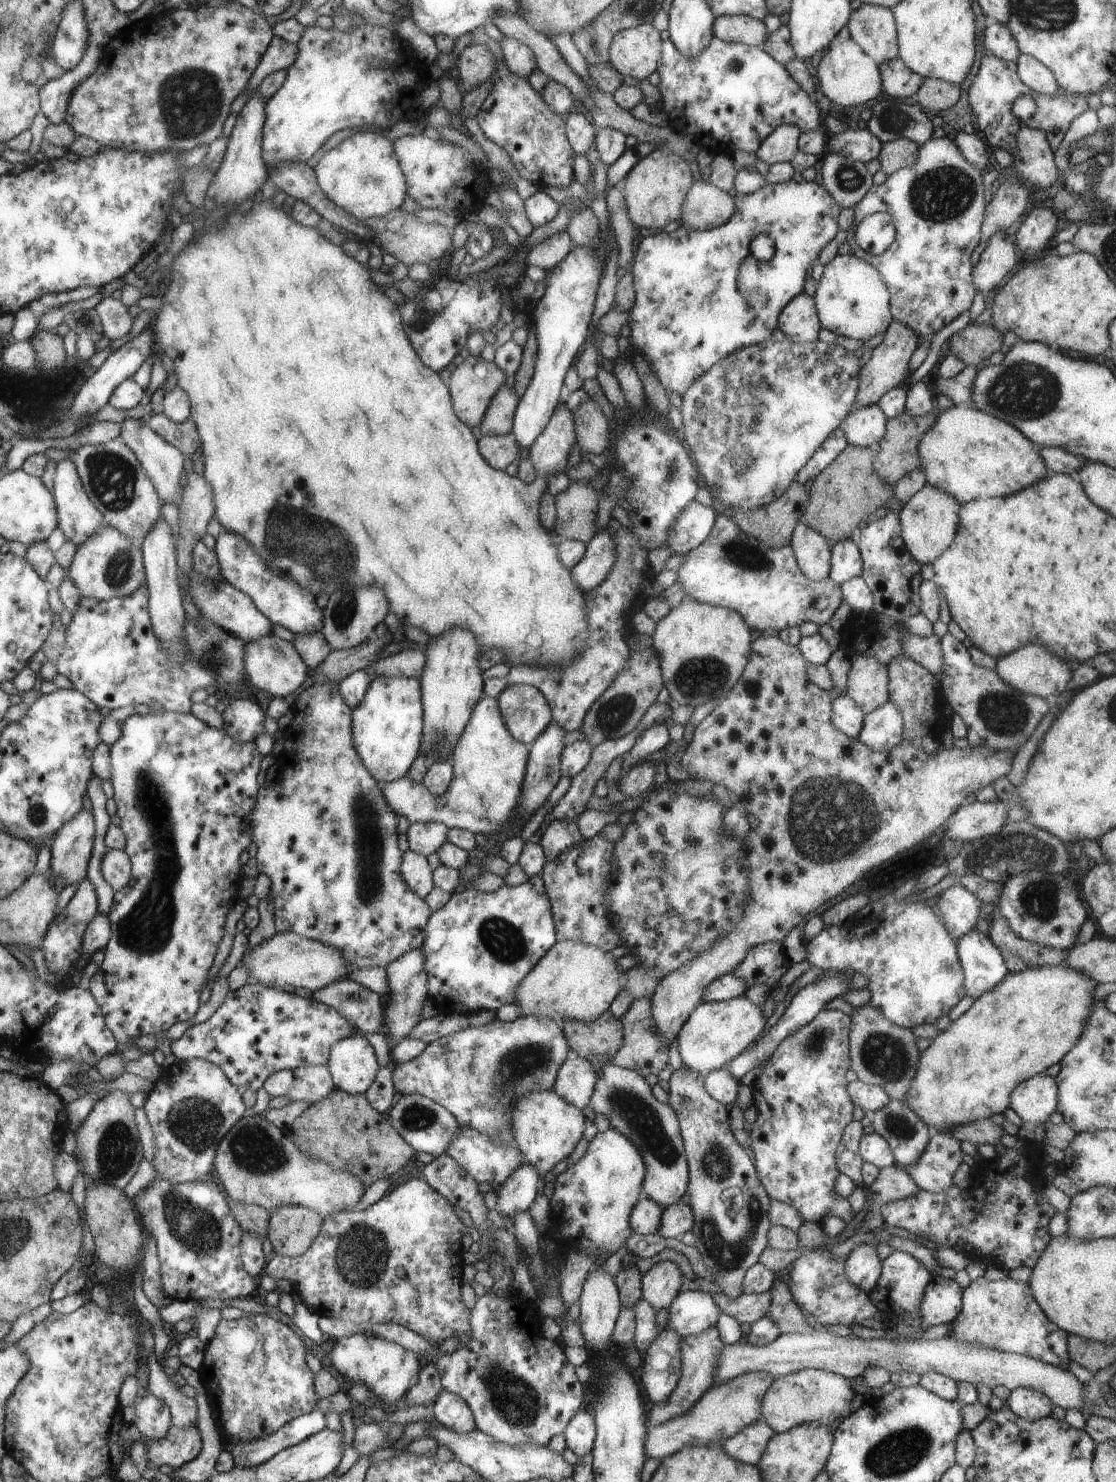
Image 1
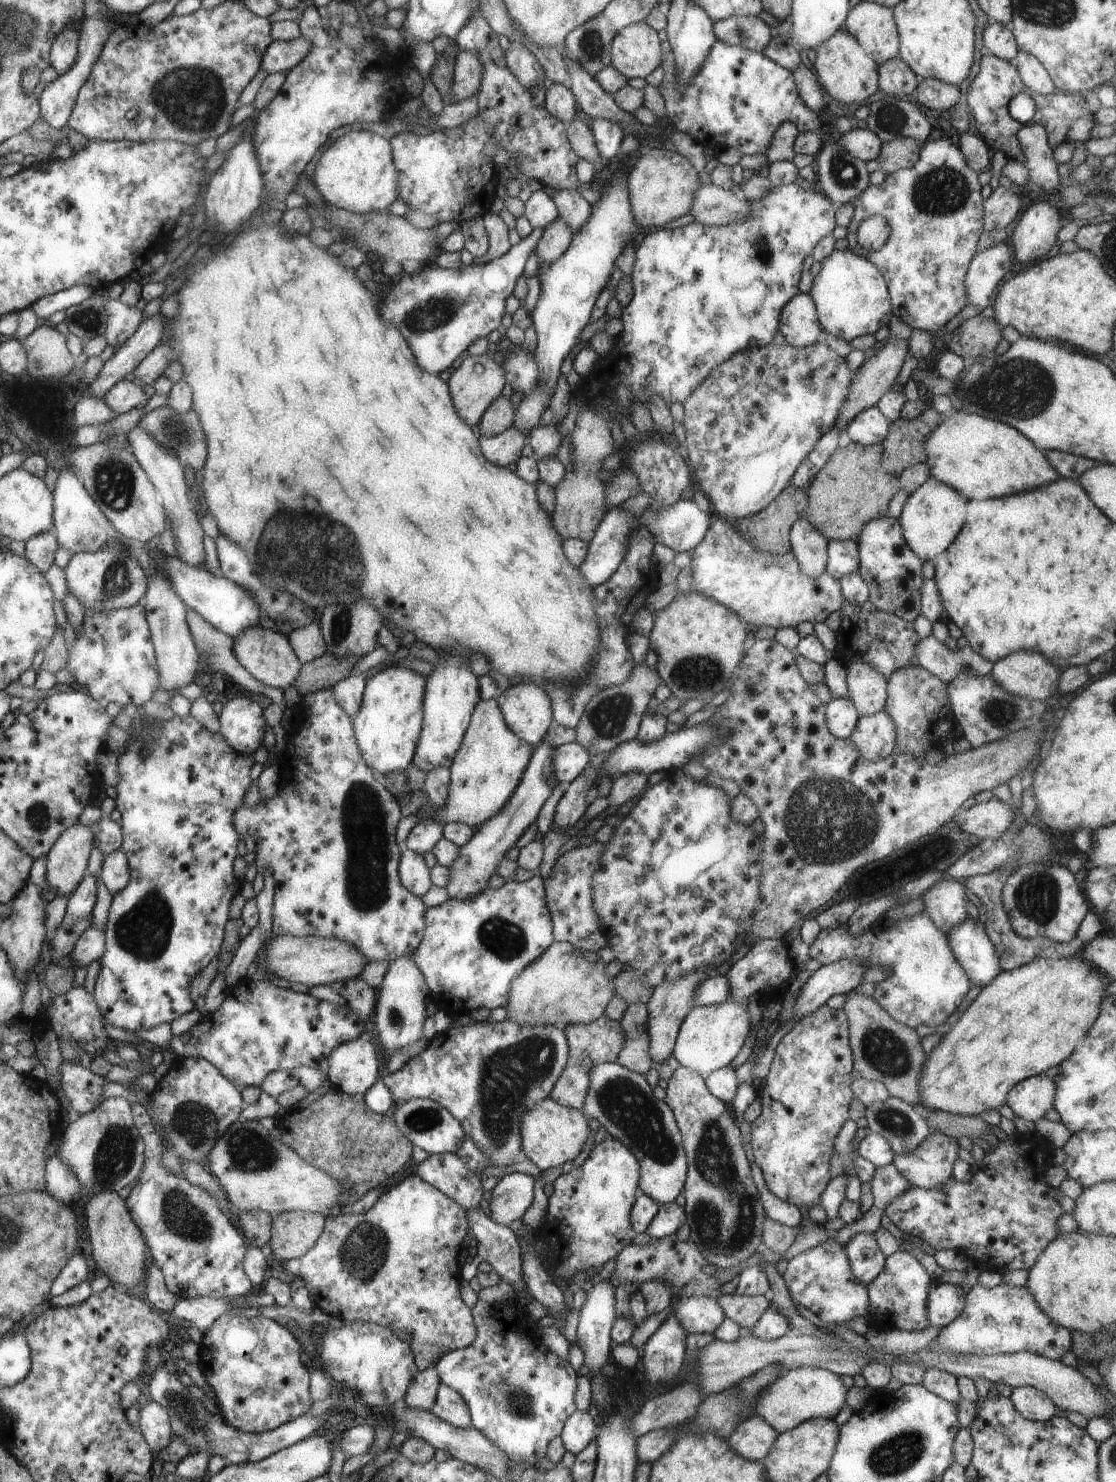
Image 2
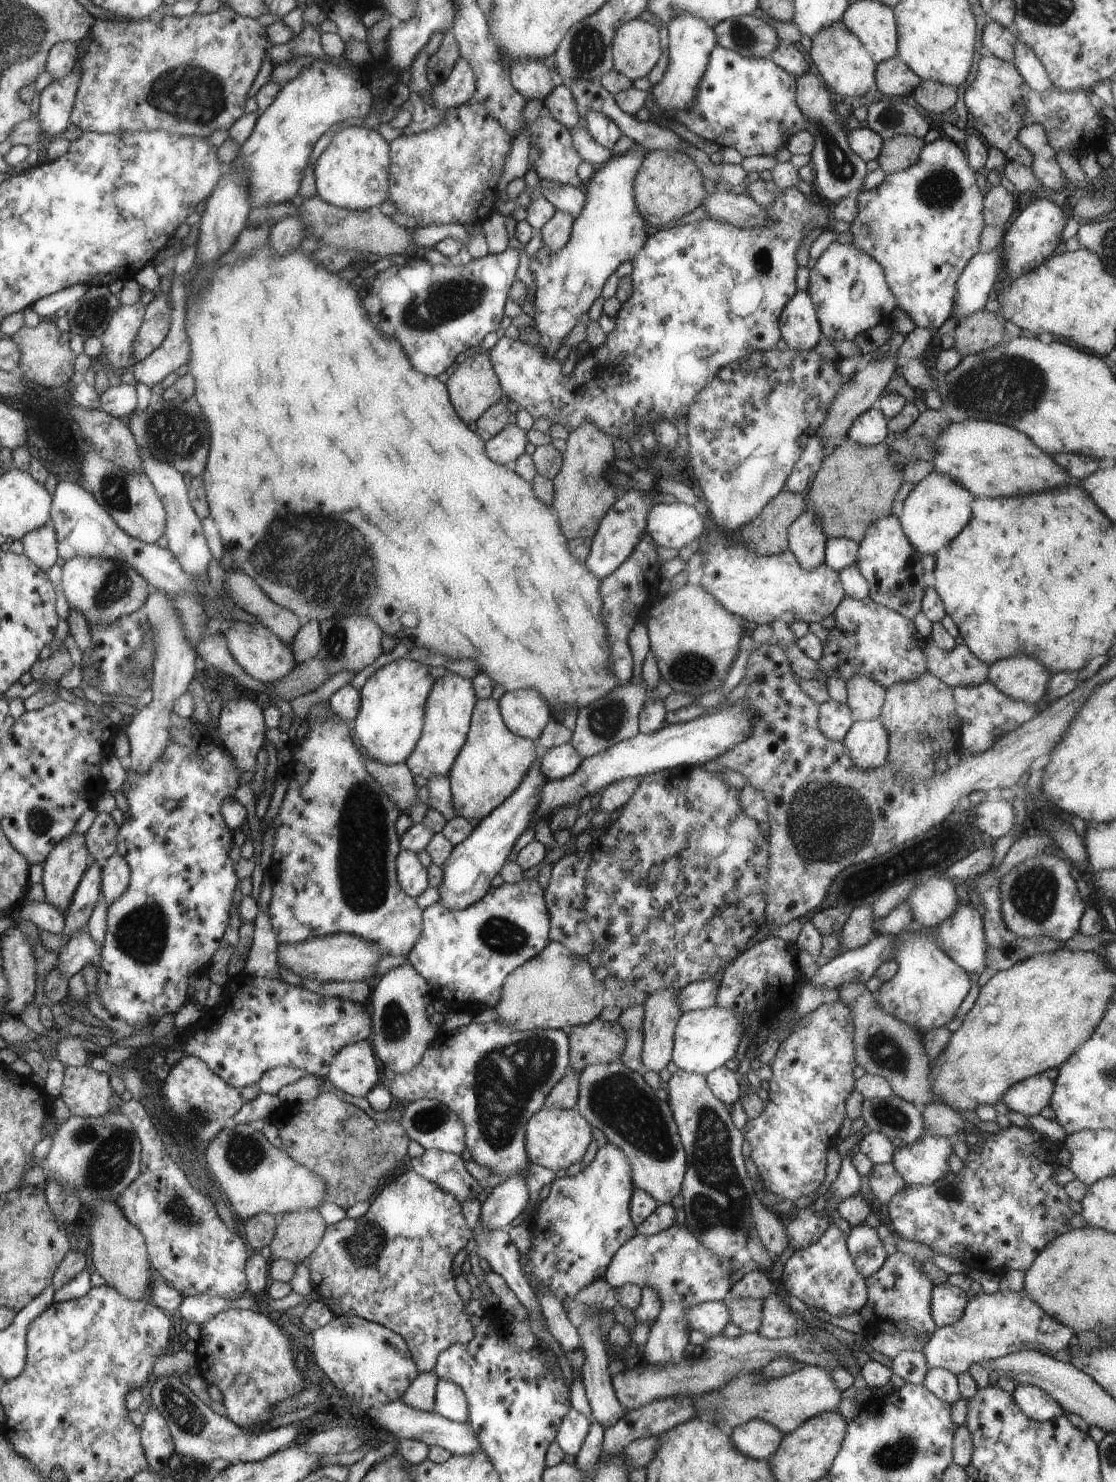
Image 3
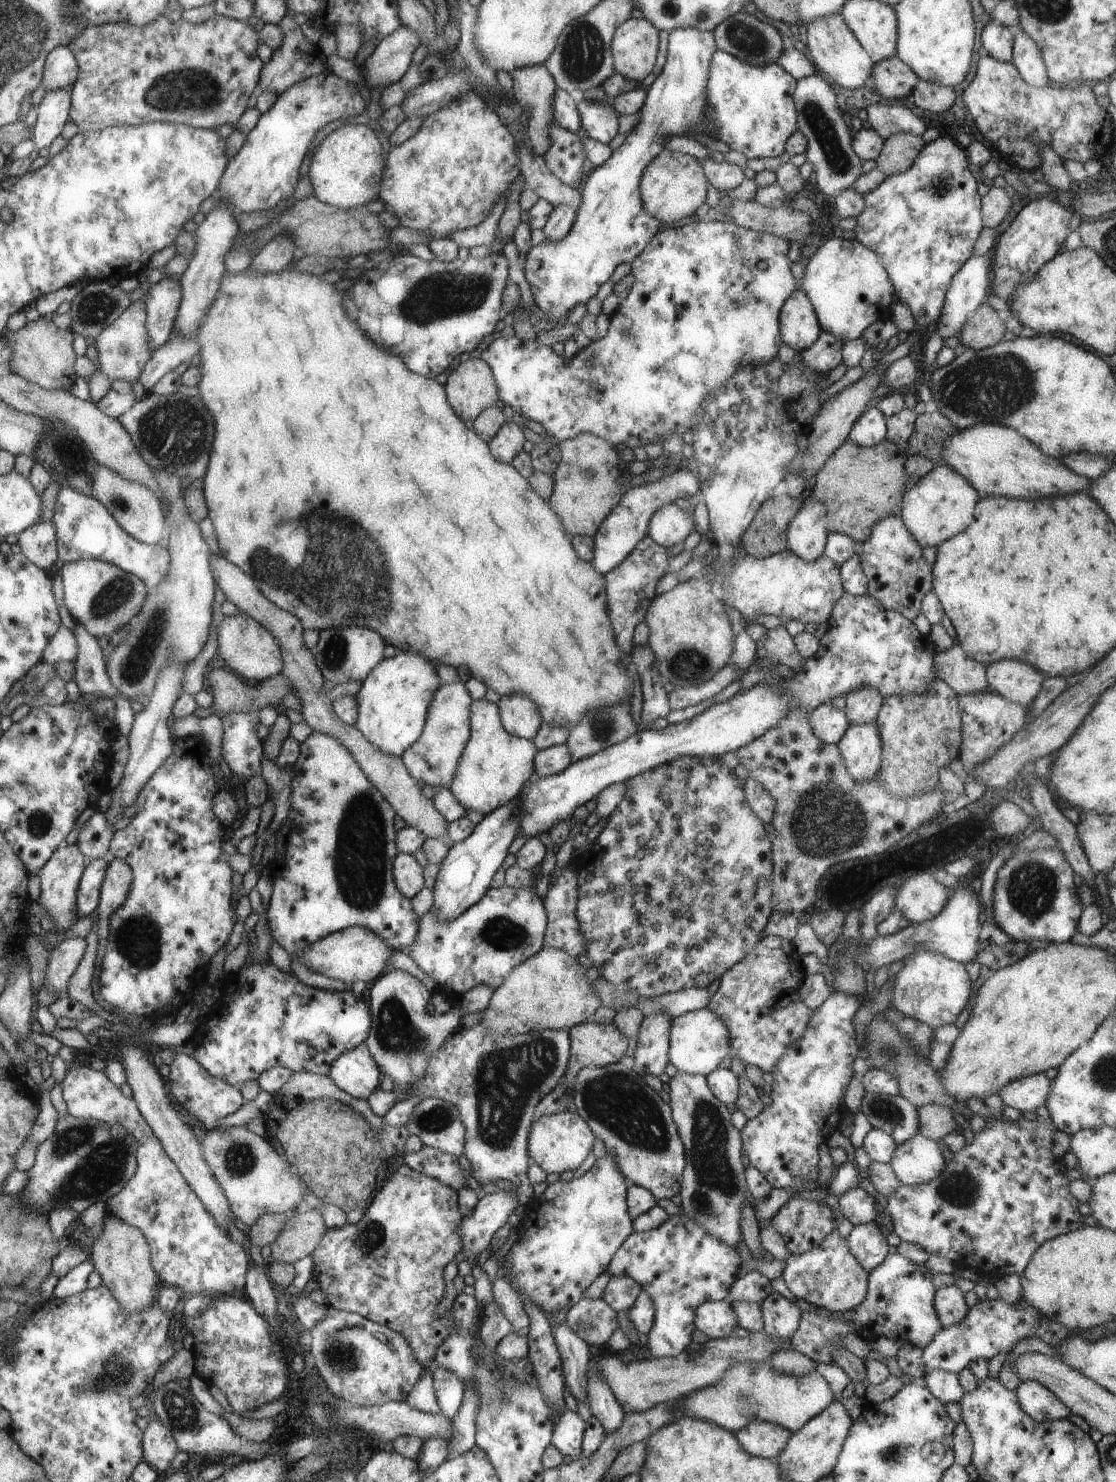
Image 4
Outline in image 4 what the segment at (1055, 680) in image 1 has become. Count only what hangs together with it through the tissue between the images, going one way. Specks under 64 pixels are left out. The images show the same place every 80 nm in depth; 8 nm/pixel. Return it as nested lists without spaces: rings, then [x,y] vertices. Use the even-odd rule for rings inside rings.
[[[1002,659],[986,667],[986,678],[990,688],[1006,700],[1029,708],[1046,675],[1025,662]]]

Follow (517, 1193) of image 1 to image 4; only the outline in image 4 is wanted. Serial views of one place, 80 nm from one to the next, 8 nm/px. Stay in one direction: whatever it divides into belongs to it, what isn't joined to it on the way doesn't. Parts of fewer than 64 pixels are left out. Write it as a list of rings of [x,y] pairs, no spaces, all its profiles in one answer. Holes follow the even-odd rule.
[[[500,1188],[499,1192],[478,1199],[469,1215],[463,1214],[460,1224],[461,1239],[464,1241],[463,1259],[472,1266],[479,1265],[478,1258],[490,1246],[494,1233],[505,1224],[508,1216],[518,1206],[517,1195]]]

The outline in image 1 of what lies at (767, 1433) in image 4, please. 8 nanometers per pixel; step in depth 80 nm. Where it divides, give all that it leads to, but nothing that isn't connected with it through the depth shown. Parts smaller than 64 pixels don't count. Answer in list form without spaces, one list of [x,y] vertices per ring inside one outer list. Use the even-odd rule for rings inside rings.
[[[758,1420],[723,1441],[722,1446],[726,1454],[734,1460],[757,1465],[774,1433],[774,1429],[770,1428],[764,1420]]]

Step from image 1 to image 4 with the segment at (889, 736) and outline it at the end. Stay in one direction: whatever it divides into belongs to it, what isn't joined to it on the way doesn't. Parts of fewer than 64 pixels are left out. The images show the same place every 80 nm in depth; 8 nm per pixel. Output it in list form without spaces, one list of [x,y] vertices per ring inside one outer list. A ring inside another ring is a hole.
[[[875,724],[850,725],[836,746],[854,781],[875,778],[882,760],[882,739]]]

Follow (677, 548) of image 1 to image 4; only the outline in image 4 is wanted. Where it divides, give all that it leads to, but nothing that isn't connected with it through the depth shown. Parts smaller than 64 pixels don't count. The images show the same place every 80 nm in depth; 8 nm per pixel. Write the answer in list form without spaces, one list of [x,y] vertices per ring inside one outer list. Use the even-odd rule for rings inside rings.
[[[672,503],[657,510],[649,524],[648,534],[659,545],[670,548],[684,541],[693,528],[693,514]]]

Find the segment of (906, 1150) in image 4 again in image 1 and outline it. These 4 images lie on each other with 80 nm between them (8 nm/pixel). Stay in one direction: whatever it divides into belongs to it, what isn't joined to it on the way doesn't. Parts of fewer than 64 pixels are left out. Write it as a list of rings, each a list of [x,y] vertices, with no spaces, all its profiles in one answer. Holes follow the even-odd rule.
[[[933,1132],[915,1164],[902,1165],[919,1189],[937,1193],[954,1185],[952,1178],[963,1163],[960,1141],[948,1132]]]

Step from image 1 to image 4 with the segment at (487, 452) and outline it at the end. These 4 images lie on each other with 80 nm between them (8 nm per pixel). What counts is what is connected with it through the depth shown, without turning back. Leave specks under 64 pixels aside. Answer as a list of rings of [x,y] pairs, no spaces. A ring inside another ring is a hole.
[[[516,421],[506,423],[493,439],[490,439],[490,448],[498,461],[512,463],[512,460],[522,452],[526,438],[516,426]]]

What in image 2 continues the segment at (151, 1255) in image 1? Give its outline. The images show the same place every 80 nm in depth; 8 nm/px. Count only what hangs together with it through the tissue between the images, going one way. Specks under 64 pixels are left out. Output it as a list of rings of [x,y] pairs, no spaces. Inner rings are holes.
[[[152,1262],[148,1268],[145,1282],[143,1285],[145,1301],[152,1308],[157,1308],[158,1312],[170,1314],[175,1304],[180,1300],[179,1296],[171,1293],[164,1282],[163,1272]]]

